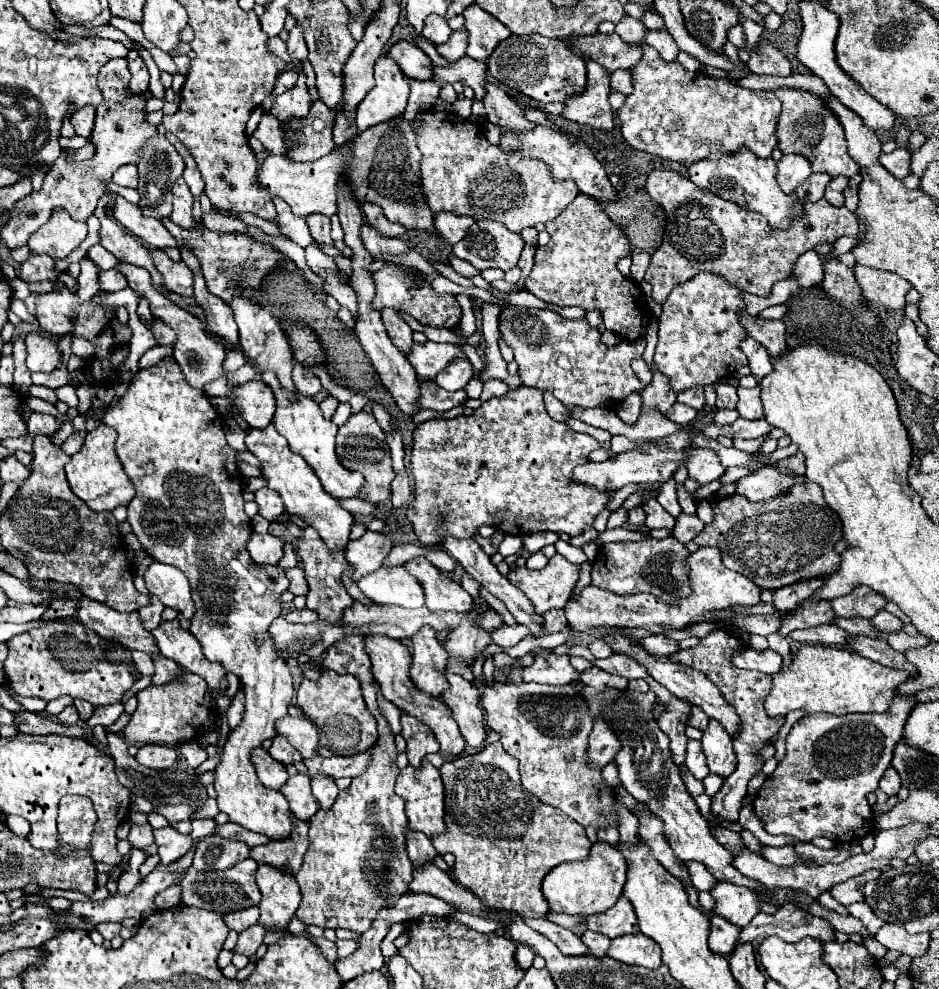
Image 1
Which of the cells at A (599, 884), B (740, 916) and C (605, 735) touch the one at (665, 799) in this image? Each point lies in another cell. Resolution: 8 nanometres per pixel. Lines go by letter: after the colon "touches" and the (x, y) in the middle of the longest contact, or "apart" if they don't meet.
A: apart
B: touches (744, 886)
C: touches (613, 731)

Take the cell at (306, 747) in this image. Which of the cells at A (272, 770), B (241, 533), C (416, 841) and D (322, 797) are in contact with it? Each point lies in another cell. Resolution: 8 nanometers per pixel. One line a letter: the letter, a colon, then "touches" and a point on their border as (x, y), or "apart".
A: apart
B: touches (276, 721)
C: apart
D: apart

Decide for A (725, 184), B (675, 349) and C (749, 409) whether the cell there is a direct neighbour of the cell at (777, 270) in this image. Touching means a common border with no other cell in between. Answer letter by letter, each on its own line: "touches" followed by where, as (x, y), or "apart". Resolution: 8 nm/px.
A: touches (747, 208)
B: touches (695, 276)
C: apart

